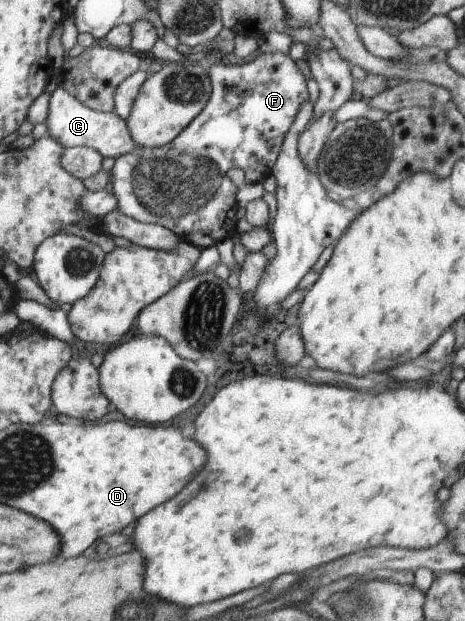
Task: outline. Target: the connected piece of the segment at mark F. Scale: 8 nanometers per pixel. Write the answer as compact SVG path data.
M280 51L261 53L245 64L227 66L219 62L208 68L213 82L213 97L200 116L168 145L156 148L135 145L132 152L120 154L109 172L120 212L138 222L159 224L170 229L181 240L202 246L203 249L237 234L238 187L226 172L239 168L244 170L246 184L262 182L272 172L284 136L300 106L309 98L306 87L308 73L299 62Z

